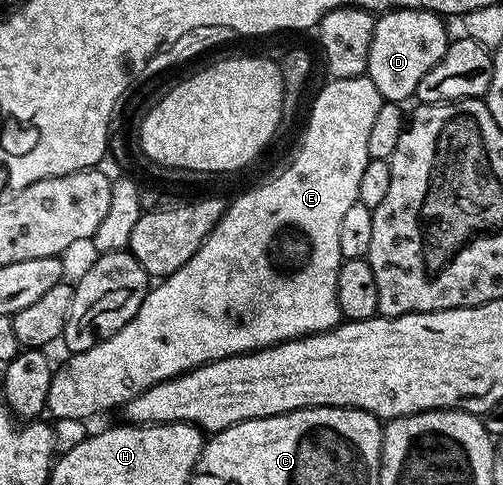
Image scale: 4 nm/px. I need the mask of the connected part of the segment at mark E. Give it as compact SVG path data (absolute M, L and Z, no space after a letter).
M368 75L339 77L317 93L301 146L293 162L278 177L258 189L249 189L237 197L221 214L221 221L195 251L186 265L154 284L143 299L139 311L107 341L101 341L82 353L74 353L51 379L48 412L56 419L85 421L108 409L120 410L135 395L143 395L151 386L219 359L256 349L269 349L283 341L325 333L342 324L337 284L342 256L339 251L339 227L345 213L358 204L359 183L370 163L367 139L383 104L383 98Z

